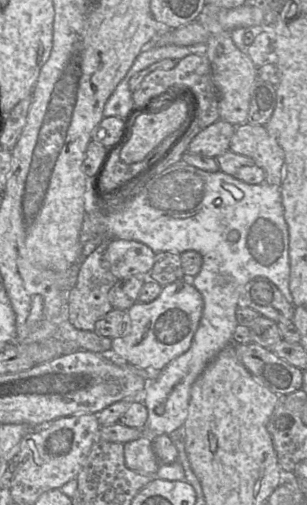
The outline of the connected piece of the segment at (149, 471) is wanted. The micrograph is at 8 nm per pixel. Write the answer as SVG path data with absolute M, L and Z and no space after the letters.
M150 436L124 444L126 466L140 474L156 476L160 462L156 456L153 441Z

